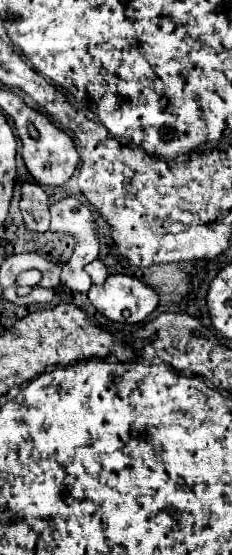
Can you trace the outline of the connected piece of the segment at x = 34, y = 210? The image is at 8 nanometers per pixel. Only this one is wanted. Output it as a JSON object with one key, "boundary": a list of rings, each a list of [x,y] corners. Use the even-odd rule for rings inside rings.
{"boundary":[[[23,184],[23,196],[19,202],[23,220],[29,230],[47,232],[49,228],[49,198],[39,184]]]}

